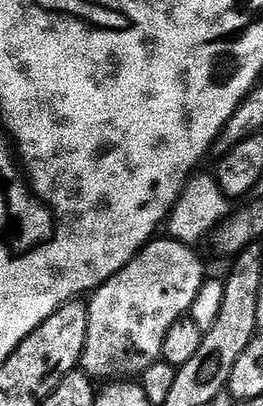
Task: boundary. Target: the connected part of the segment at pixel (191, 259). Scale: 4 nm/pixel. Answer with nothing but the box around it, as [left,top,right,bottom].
[79,238,205,382]

